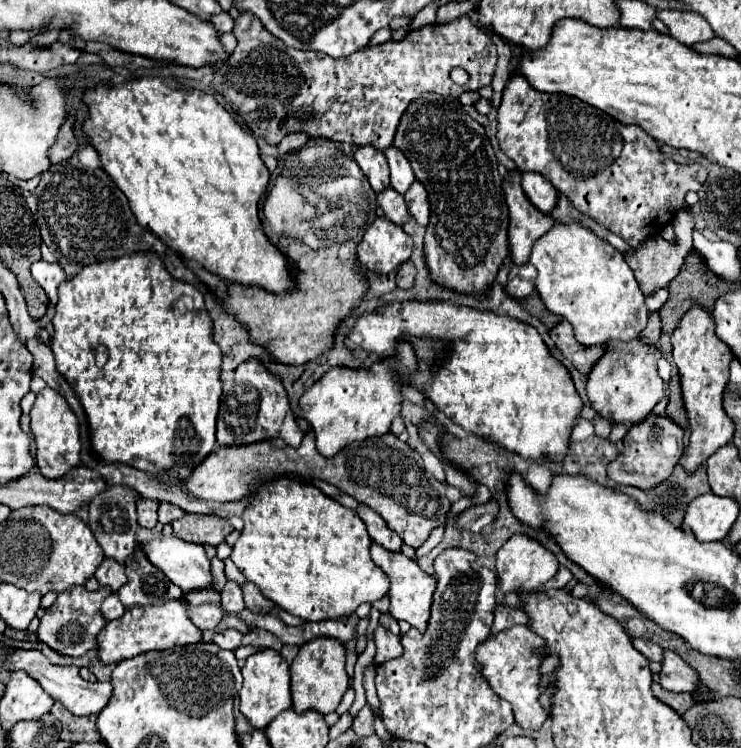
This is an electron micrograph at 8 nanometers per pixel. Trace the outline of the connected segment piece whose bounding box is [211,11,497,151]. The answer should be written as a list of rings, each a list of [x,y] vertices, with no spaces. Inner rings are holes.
[[[247,11],[235,19],[233,33],[237,37],[237,47],[227,63],[217,67],[211,89],[221,93],[227,107],[235,111],[245,121],[245,125],[269,145],[277,145],[289,133],[303,131],[311,137],[325,137],[355,147],[371,145],[379,151],[385,151],[393,143],[401,115],[413,101],[427,93],[459,97],[465,91],[477,91],[485,85],[491,85],[491,73],[497,61],[495,45],[479,27],[471,23],[467,15],[445,25],[427,25],[419,31],[409,31],[403,41],[387,41],[383,45],[367,47],[339,59],[283,45],[283,41],[271,37],[259,19]],[[453,67],[463,67],[469,73],[467,85],[457,85],[451,81],[449,73]]]

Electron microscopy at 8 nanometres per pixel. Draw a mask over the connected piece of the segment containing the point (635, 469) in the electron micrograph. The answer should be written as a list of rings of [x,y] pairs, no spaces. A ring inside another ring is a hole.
[[[651,413],[643,425],[629,429],[623,445],[623,453],[609,463],[607,475],[619,485],[633,485],[649,491],[667,481],[667,477],[673,473],[673,467],[679,463],[679,457],[683,455],[683,429],[679,429],[673,421],[667,421],[667,417]]]

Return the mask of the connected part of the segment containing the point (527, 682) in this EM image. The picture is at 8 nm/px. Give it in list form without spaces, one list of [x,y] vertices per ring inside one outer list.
[[[515,625],[511,629],[505,629],[497,633],[495,637],[489,637],[483,645],[479,645],[475,651],[475,659],[483,665],[483,677],[489,681],[491,689],[505,701],[513,705],[515,723],[523,729],[539,731],[549,717],[549,711],[539,703],[539,683],[541,683],[541,663],[547,657],[545,653],[545,641],[537,637],[529,627]]]

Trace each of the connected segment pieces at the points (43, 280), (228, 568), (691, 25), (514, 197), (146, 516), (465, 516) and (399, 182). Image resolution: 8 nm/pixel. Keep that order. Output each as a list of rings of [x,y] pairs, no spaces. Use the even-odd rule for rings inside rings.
[[[37,261],[31,267],[33,279],[43,287],[43,291],[49,297],[49,303],[57,303],[57,287],[67,279],[63,269],[59,269],[59,263],[47,263],[47,261]]]
[[[227,558],[224,561],[224,565],[226,577],[236,582],[240,586],[240,588],[242,588],[247,582],[245,576],[240,572],[240,570],[236,567],[236,565],[231,561],[230,558]]]
[[[661,9],[657,17],[669,27],[671,37],[681,41],[683,45],[693,45],[697,41],[705,41],[705,21],[699,13],[679,11],[679,9]]]
[[[517,169],[511,171],[511,181],[505,181],[503,189],[509,209],[507,239],[509,239],[511,259],[515,265],[525,265],[529,261],[535,241],[541,239],[555,225],[555,221],[551,219],[551,215],[539,213],[527,201],[521,189],[521,173]]]
[[[139,499],[137,501],[137,523],[145,529],[153,529],[157,525],[157,507],[159,507],[159,501]]]
[[[489,501],[489,503],[483,503],[483,505],[475,505],[475,507],[469,507],[467,511],[459,513],[457,517],[457,523],[461,529],[467,529],[467,531],[481,531],[485,525],[491,525],[497,517],[497,503],[495,501]]]
[[[389,147],[385,151],[385,157],[389,161],[389,169],[391,169],[391,187],[397,193],[407,193],[407,189],[411,187],[411,183],[415,181],[415,173],[411,169],[411,163],[407,161],[407,157],[397,149],[397,147]]]

